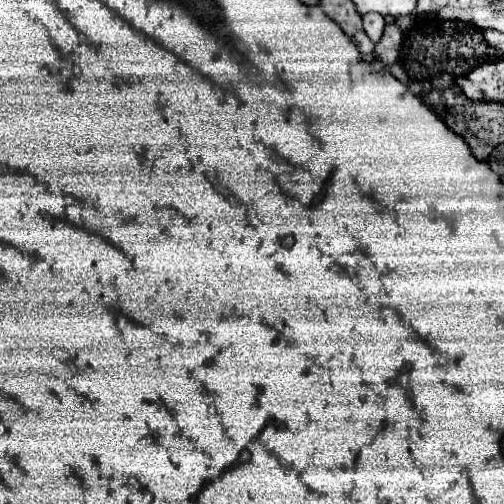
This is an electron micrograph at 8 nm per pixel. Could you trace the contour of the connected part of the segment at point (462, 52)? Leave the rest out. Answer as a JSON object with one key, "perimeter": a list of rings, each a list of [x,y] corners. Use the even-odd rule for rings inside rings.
{"perimeter":[[[426,21],[426,23],[416,23],[412,29],[404,33],[404,43],[402,43],[402,57],[418,57],[424,69],[424,79],[432,79],[436,73],[448,73],[448,75],[466,75],[474,67],[482,63],[490,63],[496,59],[502,59],[502,51],[496,51],[484,43],[476,27],[464,25],[460,21]]]}

